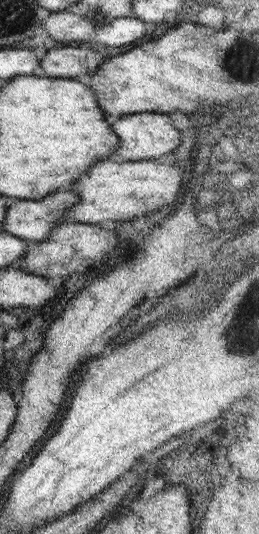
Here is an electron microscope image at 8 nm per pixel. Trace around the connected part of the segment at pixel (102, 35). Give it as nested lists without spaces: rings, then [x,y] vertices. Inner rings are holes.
[[[133,17],[115,18],[105,24],[97,24],[92,41],[103,43],[107,47],[121,47],[133,41],[145,38],[145,22]]]

